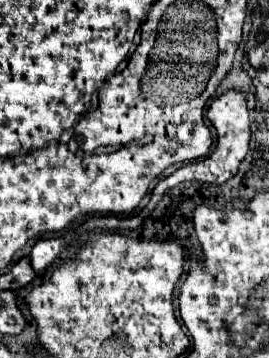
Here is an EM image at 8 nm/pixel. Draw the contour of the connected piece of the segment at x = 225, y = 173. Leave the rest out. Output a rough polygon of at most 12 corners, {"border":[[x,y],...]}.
{"border":[[225,92],[207,118],[217,146],[205,166],[185,166],[155,188],[157,202],[179,182],[223,184],[249,150],[247,94]]}

